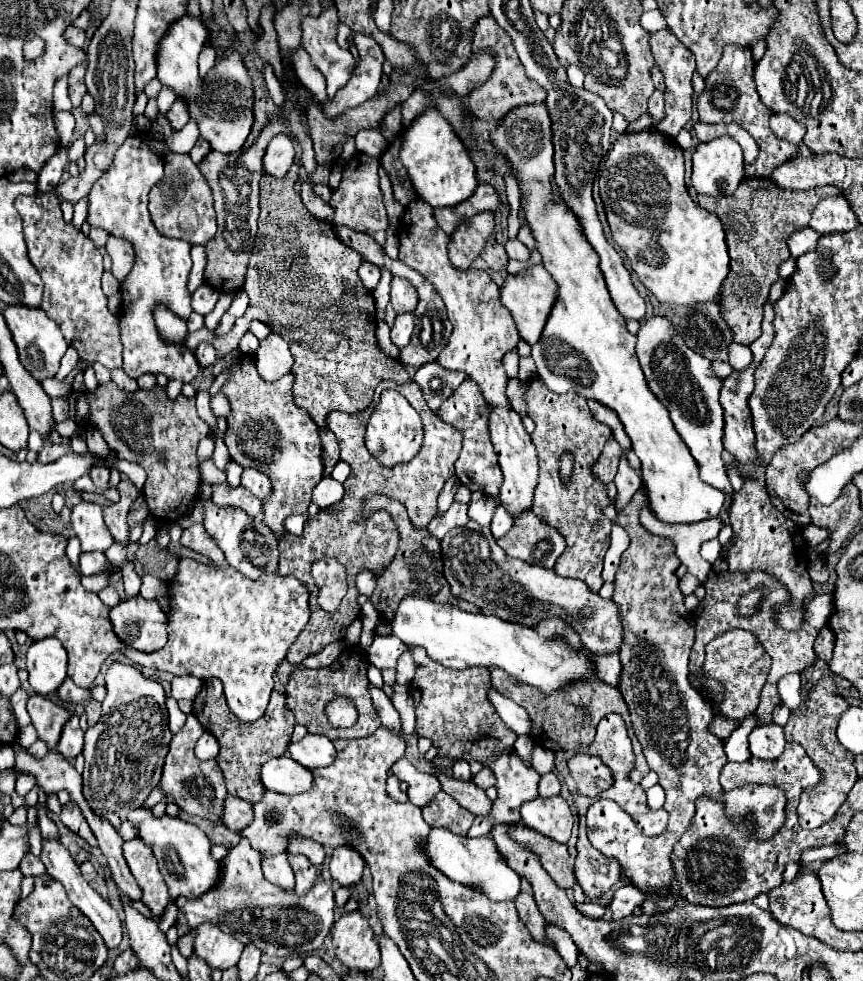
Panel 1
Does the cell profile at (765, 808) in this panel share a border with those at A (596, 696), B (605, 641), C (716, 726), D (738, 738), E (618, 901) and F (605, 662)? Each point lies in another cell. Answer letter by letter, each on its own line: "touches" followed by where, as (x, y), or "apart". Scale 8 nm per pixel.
A: touches (627, 704)
B: touches (621, 621)
C: touches (710, 731)
D: touches (725, 751)
E: touches (640, 892)
F: touches (622, 669)

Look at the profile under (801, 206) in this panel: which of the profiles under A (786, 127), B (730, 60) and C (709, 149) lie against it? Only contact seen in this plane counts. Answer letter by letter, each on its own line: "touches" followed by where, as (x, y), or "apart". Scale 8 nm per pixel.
A: apart
B: touches (757, 176)
C: touches (723, 196)

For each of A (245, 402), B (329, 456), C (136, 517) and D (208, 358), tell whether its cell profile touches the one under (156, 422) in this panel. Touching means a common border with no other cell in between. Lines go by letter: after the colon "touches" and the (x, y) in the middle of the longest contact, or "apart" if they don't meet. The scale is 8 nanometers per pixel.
A: apart
B: apart
C: touches (147, 504)
D: apart

